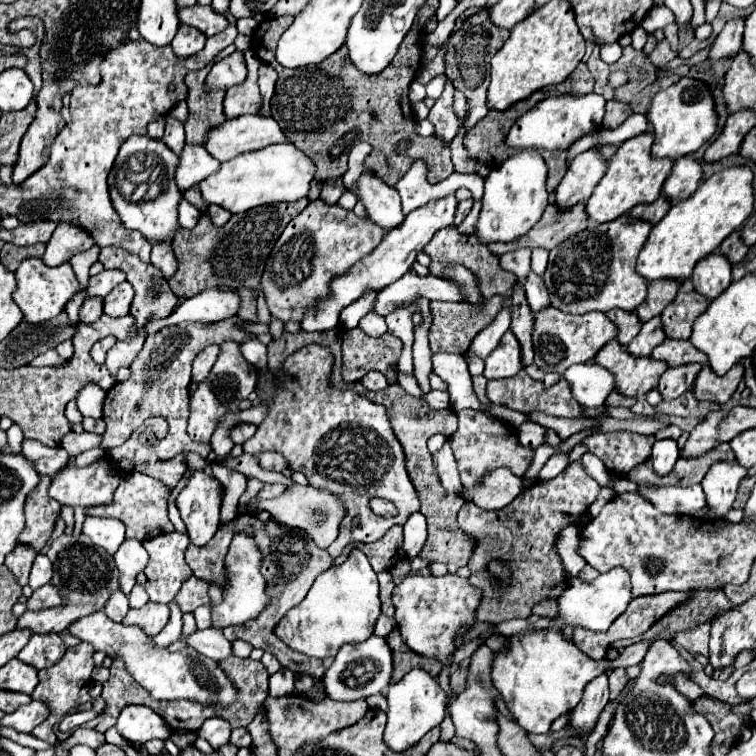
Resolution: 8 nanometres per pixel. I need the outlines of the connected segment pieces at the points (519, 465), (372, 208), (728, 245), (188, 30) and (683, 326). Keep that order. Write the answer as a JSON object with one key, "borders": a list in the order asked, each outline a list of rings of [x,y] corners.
{"borders":[[[[464,409],[464,411],[458,411],[456,415],[460,419],[460,425],[458,425],[458,431],[450,437],[450,447],[458,463],[458,471],[464,487],[470,487],[472,483],[476,483],[486,471],[498,469],[504,465],[508,465],[508,469],[514,475],[524,477],[526,469],[532,463],[532,449],[526,449],[520,445],[516,437],[516,427],[504,423],[502,419],[492,419],[482,411]]],[[[364,173],[358,181],[358,193],[372,223],[386,231],[402,225],[404,213],[400,205],[400,195],[398,191],[394,191],[394,187],[386,185],[380,177],[372,173]]],[[[734,231],[734,235],[730,235],[730,239],[726,239],[726,243],[722,243],[722,247],[718,247],[718,253],[724,255],[732,265],[736,265],[746,257],[748,247],[742,243],[740,233]]],[[[180,27],[172,41],[172,49],[178,57],[192,57],[204,47],[204,43],[206,35],[202,35],[202,31],[194,31],[194,27]]],[[[682,283],[676,299],[660,315],[666,337],[668,339],[688,339],[692,333],[692,323],[696,321],[698,315],[706,311],[708,305],[710,303],[694,291],[692,283]]]]}

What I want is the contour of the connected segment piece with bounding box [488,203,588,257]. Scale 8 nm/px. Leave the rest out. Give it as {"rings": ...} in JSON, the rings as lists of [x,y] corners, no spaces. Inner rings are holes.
{"rings":[[[552,203],[544,211],[542,219],[522,239],[516,239],[514,243],[490,243],[488,249],[498,257],[508,251],[522,249],[522,247],[554,249],[558,243],[566,241],[570,235],[584,231],[588,223],[586,223],[586,215],[582,215],[582,207],[584,203],[580,203],[572,211],[558,211],[558,207],[554,207]]]}

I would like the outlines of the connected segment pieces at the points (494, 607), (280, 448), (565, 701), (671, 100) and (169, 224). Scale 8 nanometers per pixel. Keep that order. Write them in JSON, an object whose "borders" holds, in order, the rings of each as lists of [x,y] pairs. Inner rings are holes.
{"borders":[[[[576,461],[556,479],[544,483],[540,481],[522,491],[522,495],[518,495],[518,499],[514,499],[502,511],[482,511],[474,507],[474,503],[462,505],[458,513],[458,523],[462,525],[462,531],[478,539],[474,555],[468,563],[472,571],[470,583],[484,591],[482,603],[476,611],[478,621],[496,625],[506,619],[526,619],[538,599],[556,599],[556,595],[562,595],[562,589],[566,587],[566,577],[562,571],[562,563],[556,555],[556,535],[564,525],[582,521],[584,511],[592,505],[598,491],[598,483]],[[492,561],[502,561],[510,567],[508,587],[500,589],[490,583],[492,575],[488,573],[488,563]]],[[[308,345],[284,361],[282,377],[264,369],[256,385],[262,387],[266,379],[274,377],[276,391],[264,399],[268,415],[242,449],[250,455],[276,451],[284,455],[288,469],[302,471],[310,485],[328,489],[346,501],[348,515],[342,521],[338,539],[328,547],[328,553],[338,557],[350,543],[372,543],[378,541],[392,525],[404,525],[412,513],[420,511],[420,499],[408,477],[404,449],[392,431],[386,407],[372,403],[352,389],[330,385],[328,377],[332,373],[332,365],[334,355],[328,347]],[[372,497],[392,501],[398,515],[392,519],[374,515],[370,509]]],[[[526,629],[508,637],[504,651],[494,653],[492,685],[502,695],[514,721],[526,733],[548,733],[554,719],[572,711],[582,699],[584,687],[602,673],[618,667],[638,665],[648,651],[648,643],[628,645],[614,661],[594,661],[586,657],[570,639],[558,629]]],[[[680,79],[668,89],[658,91],[646,111],[646,119],[652,125],[652,157],[668,157],[672,161],[698,151],[716,131],[718,117],[714,113],[714,99],[710,89],[696,79]]],[[[132,135],[124,141],[124,145],[120,147],[120,153],[114,161],[114,167],[108,175],[108,187],[110,187],[112,205],[118,211],[126,229],[136,229],[150,241],[172,239],[174,231],[180,229],[178,227],[178,201],[182,199],[182,195],[180,195],[178,187],[174,187],[174,163],[178,163],[178,155],[174,151],[170,151],[162,141],[150,139],[148,135]],[[150,171],[158,171],[158,179],[160,179],[158,191],[156,191],[156,181],[154,181],[154,185],[150,183]]]]}

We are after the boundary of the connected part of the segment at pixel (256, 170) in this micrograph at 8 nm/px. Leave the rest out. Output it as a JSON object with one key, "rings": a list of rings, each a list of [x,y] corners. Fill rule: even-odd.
{"rings":[[[278,143],[224,161],[216,173],[200,183],[200,189],[206,203],[216,203],[230,213],[244,213],[252,207],[280,201],[298,201],[306,197],[314,171],[316,167],[312,159],[298,147],[292,143]]]}

